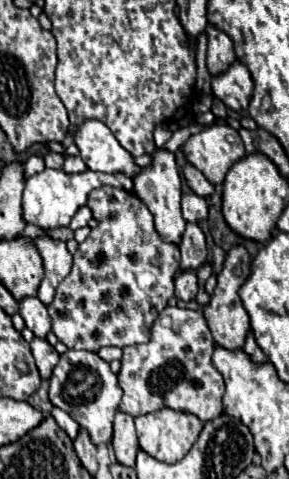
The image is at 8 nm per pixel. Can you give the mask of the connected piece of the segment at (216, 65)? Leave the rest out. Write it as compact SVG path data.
M214 24L206 26L206 36L208 36L206 66L210 74L220 74L236 60L232 40L226 36L226 32L222 32L220 28L214 28Z

